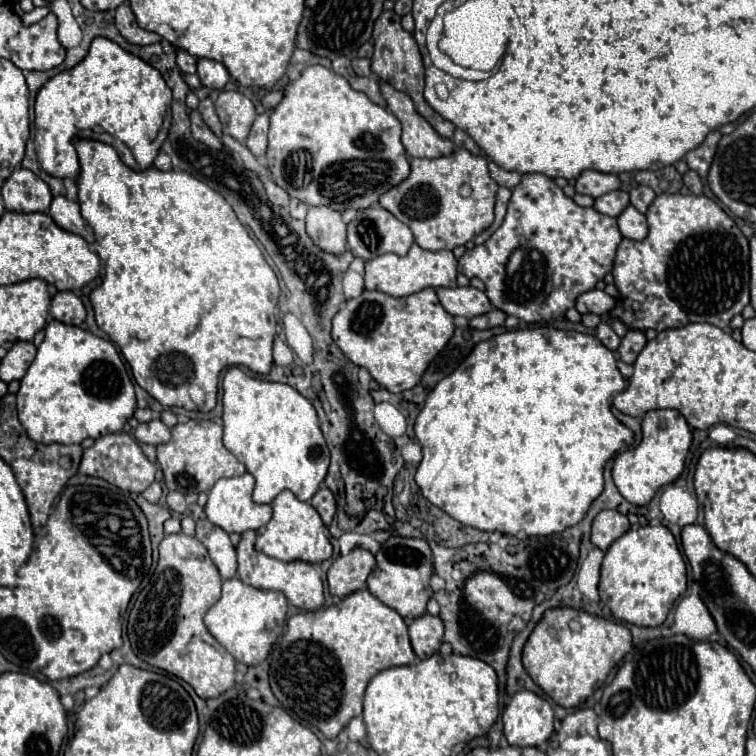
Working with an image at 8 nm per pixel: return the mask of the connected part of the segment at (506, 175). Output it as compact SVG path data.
M489 162L489 174L491 178L499 184L499 186L505 186L509 190L513 190L519 182L521 182L521 174L517 172L507 172L503 168L499 168L495 162Z

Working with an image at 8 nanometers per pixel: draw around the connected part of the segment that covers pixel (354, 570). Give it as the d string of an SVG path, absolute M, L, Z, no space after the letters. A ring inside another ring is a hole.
M355 548L347 556L339 556L329 572L329 592L337 598L345 598L351 592L357 592L365 588L365 580L375 568L375 556L369 550Z

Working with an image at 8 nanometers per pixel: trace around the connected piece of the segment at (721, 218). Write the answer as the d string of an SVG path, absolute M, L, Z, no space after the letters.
M661 194L651 204L647 222L649 236L643 242L623 238L617 248L613 276L619 296L609 316L621 318L629 328L653 328L657 332L691 322L707 322L727 330L731 318L749 304L749 240L723 208L703 194Z

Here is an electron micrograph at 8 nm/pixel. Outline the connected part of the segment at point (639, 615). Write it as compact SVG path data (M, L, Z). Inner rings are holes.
M641 526L637 530L625 532L617 538L611 548L605 552L605 560L601 564L601 600L609 606L611 614L635 626L661 626L673 606L673 602L683 596L687 590L687 568L685 560L677 548L673 534L665 526Z

